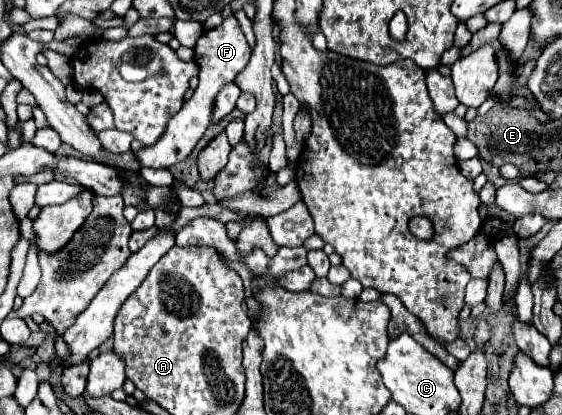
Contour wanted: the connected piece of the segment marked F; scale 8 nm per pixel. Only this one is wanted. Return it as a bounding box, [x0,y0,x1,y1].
[136,16,252,168]

